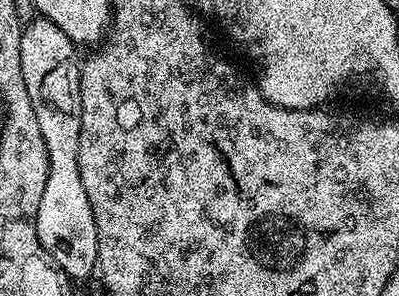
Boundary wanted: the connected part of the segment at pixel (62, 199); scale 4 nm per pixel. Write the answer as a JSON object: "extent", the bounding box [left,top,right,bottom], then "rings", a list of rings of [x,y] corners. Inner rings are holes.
{"extent":[21,16,97,280],"rings":[[[35,16],[23,27],[21,36],[21,72],[25,76],[25,88],[29,88],[29,100],[41,128],[41,136],[47,145],[49,172],[45,180],[45,192],[41,192],[41,208],[37,208],[37,240],[49,252],[68,278],[78,280],[94,275],[97,270],[97,224],[93,224],[93,208],[89,208],[89,196],[85,196],[85,184],[81,184],[79,171],[79,133],[81,132],[81,88],[79,71],[81,58],[74,42],[48,18]]]}

